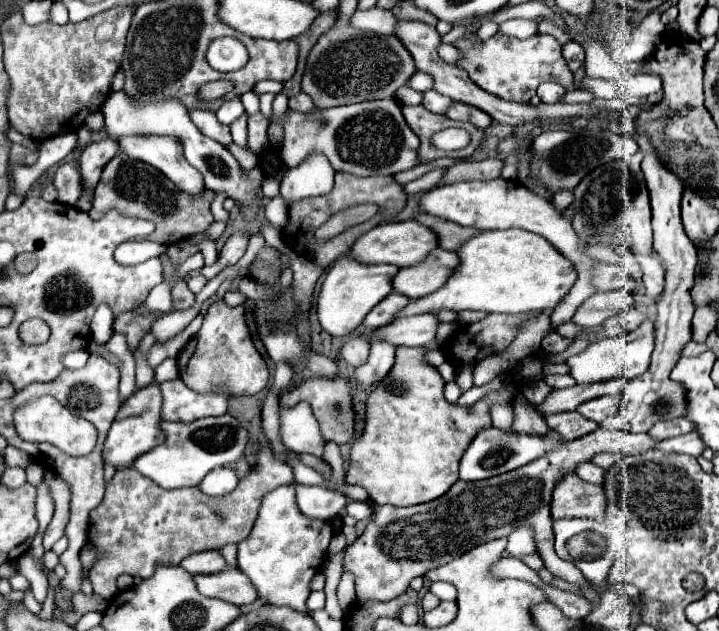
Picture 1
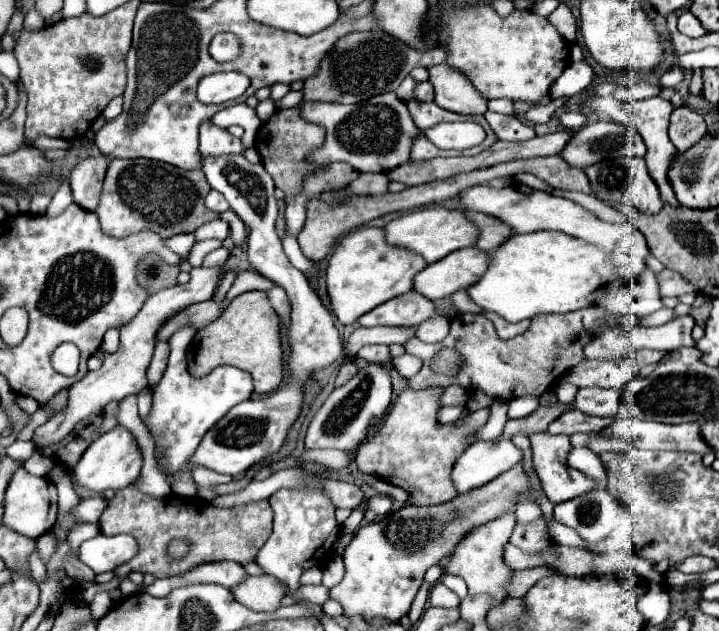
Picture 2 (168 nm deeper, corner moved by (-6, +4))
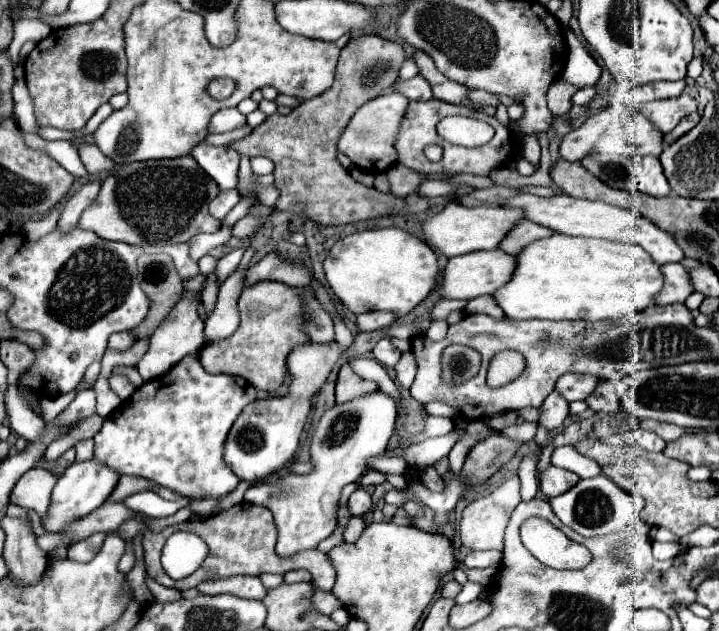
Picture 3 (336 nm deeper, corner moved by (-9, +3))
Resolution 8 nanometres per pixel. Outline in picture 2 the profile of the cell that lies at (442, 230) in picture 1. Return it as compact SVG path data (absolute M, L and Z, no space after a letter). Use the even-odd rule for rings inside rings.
M467 212L467 218L479 228L479 238L475 242L475 248L479 250L495 250L501 242L505 242L511 236L511 230L497 218L477 214L477 212Z

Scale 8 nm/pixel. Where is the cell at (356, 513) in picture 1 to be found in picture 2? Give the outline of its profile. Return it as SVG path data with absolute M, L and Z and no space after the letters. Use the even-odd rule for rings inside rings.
M373 496L367 500L367 508L373 510L375 514L387 514L391 508L391 498L389 496Z

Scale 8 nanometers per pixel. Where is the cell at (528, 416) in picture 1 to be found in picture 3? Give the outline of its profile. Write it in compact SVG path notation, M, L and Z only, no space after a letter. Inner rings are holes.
M550 465L546 471L540 473L540 489L548 499L552 499L560 493L566 493L568 489L572 489L576 485L576 481L580 481L578 475L566 471L566 469L558 469L554 465Z

